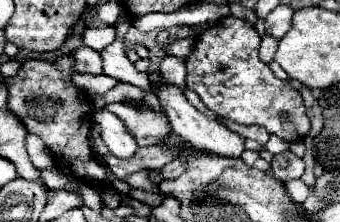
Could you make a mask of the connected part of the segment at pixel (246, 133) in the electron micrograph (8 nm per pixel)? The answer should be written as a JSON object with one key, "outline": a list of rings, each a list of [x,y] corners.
{"outline":[[[224,120],[224,124],[230,126],[230,128],[232,128],[236,134],[240,134],[242,138],[252,138],[252,140],[259,142],[263,146],[270,137],[266,129],[258,125],[234,124],[234,122],[230,122],[230,120]]]}

